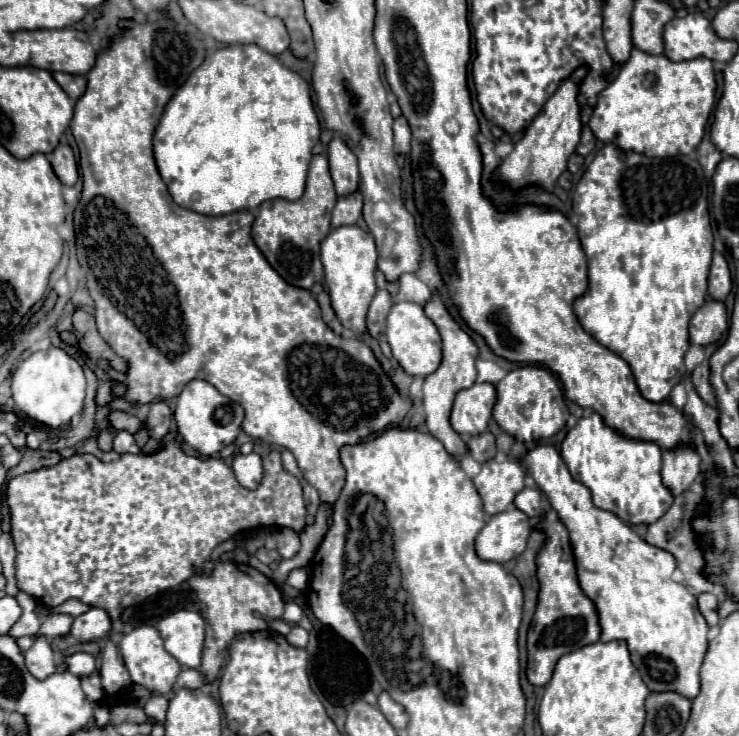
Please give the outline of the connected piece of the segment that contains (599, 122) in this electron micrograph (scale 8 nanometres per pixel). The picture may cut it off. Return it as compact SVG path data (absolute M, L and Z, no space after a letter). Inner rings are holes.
M632 49L630 59L620 67L620 73L598 95L590 129L604 143L616 143L624 151L642 153L646 157L672 157L692 153L706 131L708 117L715 107L716 81L712 61L696 57L690 61L674 63L666 55L650 55L640 49Z

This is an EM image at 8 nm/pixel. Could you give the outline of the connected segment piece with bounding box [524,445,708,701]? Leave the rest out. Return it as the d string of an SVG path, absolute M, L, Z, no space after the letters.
M538 445L524 457L524 465L526 465L528 475L532 475L536 485L546 493L560 521L568 527L572 551L576 557L576 571L578 571L580 587L596 603L596 609L600 615L600 627L602 627L600 641L626 641L630 655L632 655L632 663L640 671L650 691L656 691L656 693L672 691L692 701L698 695L698 687L700 687L698 673L700 673L700 665L702 665L702 659L708 647L708 637L706 637L708 623L698 611L694 591L684 587L682 583L672 581L676 559L668 551L648 545L614 513L598 509L592 503L592 495L588 487L572 479L572 475L568 473L568 467L564 465L560 453L554 447Z

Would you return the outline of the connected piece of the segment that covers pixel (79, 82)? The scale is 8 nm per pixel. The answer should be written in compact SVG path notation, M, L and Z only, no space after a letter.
M52 73L56 83L68 93L68 97L72 101L80 99L84 95L84 89L86 89L86 83L88 79L84 75L68 75L68 73Z

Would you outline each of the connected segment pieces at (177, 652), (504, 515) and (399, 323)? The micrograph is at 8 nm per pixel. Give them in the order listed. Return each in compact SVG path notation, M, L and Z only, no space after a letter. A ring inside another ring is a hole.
M180 609L150 627L156 627L164 649L180 663L180 670L200 667L204 647L204 619L200 613Z
M516 507L492 515L476 537L476 553L484 561L506 563L526 549L530 531L528 515Z
M402 301L394 303L388 317L386 317L386 341L392 347L394 359L400 363L400 367L414 377L426 377L428 373L434 373L440 365L442 357L442 345L440 345L440 335L438 329L428 321L424 315L422 307L412 301Z

